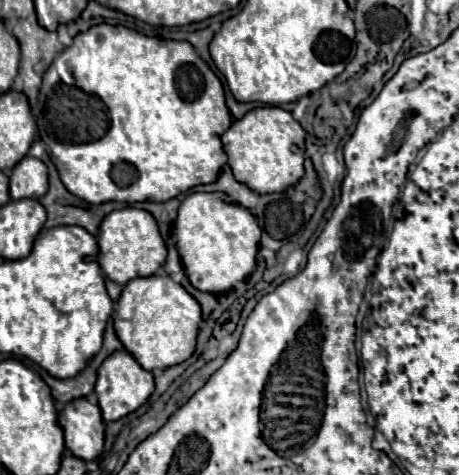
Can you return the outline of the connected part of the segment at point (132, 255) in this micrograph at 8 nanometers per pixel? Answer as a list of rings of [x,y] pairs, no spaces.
[[[122,208],[108,214],[108,218],[104,218],[100,226],[98,246],[100,246],[98,262],[102,272],[106,274],[106,278],[122,286],[132,278],[156,274],[156,270],[166,262],[166,246],[158,232],[156,220],[152,218],[150,212],[138,208]]]

